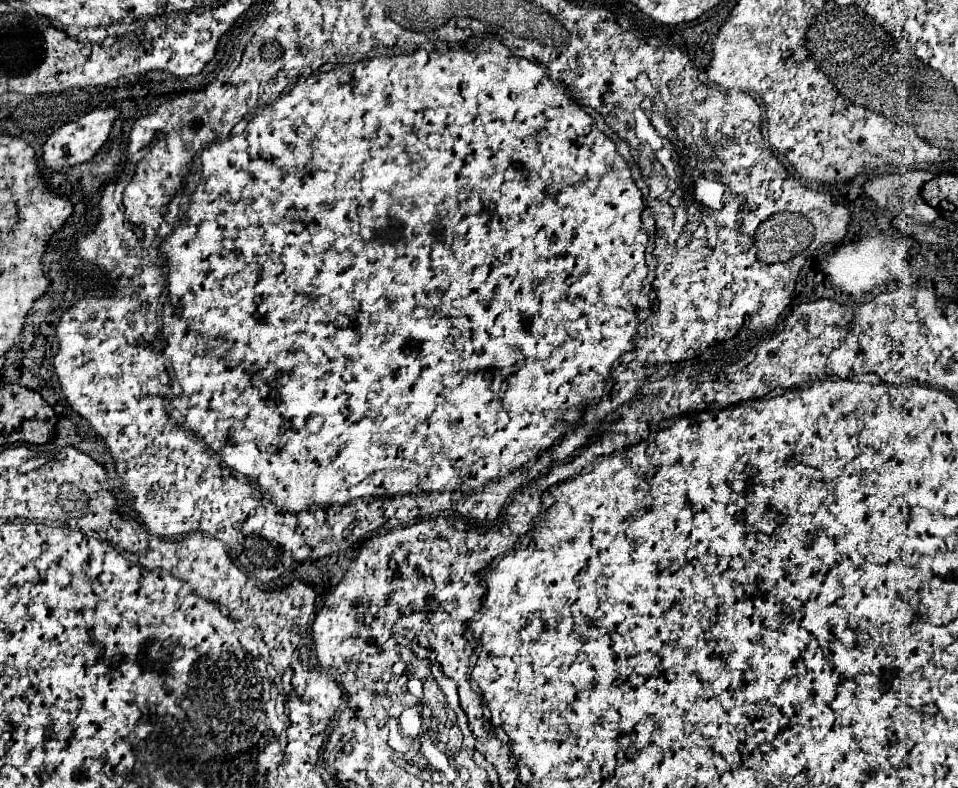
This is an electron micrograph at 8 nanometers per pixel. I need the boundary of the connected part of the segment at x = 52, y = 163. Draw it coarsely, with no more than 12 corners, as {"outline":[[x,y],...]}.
{"outline":[[94,109],[42,147],[54,173],[88,161],[108,139],[116,109]]}

